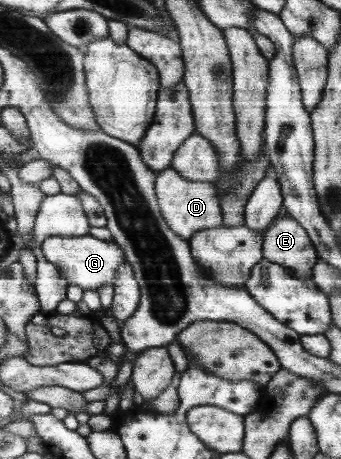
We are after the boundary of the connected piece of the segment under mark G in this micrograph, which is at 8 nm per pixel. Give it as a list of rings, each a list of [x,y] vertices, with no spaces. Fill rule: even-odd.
[[[90,234],[73,237],[49,236],[42,242],[42,253],[46,261],[58,268],[60,276],[68,280],[68,284],[95,291],[104,284],[114,284],[119,278],[120,265],[127,262],[127,254],[119,244],[94,238]]]

